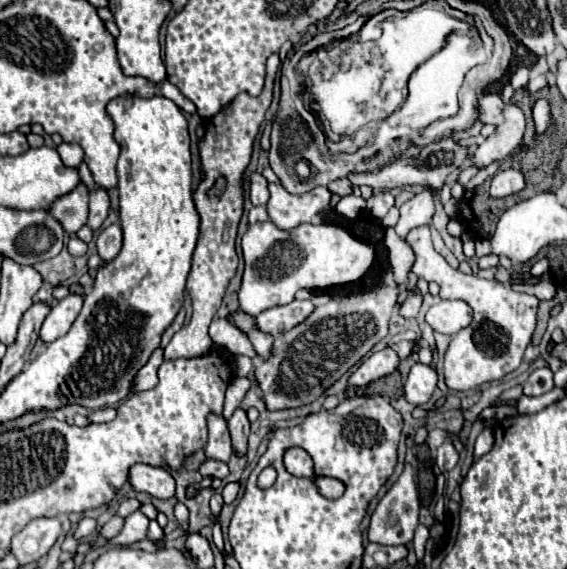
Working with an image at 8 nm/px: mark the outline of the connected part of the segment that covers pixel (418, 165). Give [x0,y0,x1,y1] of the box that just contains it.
[348,138,466,190]

